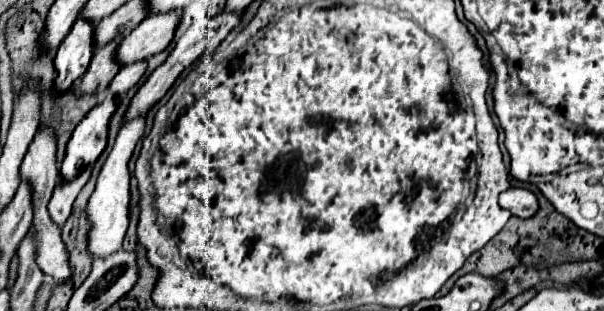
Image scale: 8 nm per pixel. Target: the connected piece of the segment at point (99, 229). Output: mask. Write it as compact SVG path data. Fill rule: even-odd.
M146 116L132 118L130 122L126 122L122 126L114 148L112 148L110 156L106 158L106 162L100 170L96 190L90 196L90 202L88 202L88 208L86 208L86 214L88 214L90 224L92 224L88 248L90 248L90 254L94 258L106 258L122 246L122 240L124 240L124 234L126 234L126 228L128 228L128 222L130 222L130 218L128 218L128 212L130 212L130 170L128 170L128 162L132 158L132 152L134 152L138 140L144 134L144 126L146 126Z

